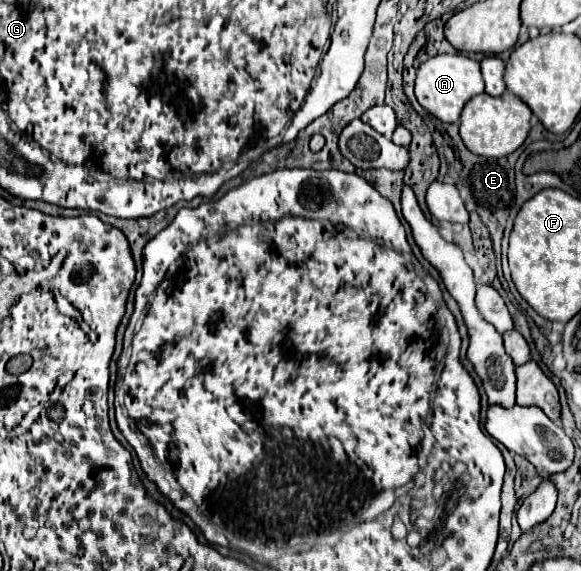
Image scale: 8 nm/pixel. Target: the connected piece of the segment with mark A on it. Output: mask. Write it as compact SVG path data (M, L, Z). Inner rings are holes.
M440 54L426 60L416 72L416 98L418 102L442 122L458 122L462 108L472 96L484 92L484 78L480 64L462 54Z

